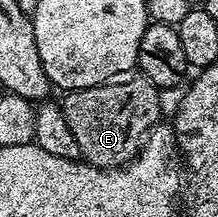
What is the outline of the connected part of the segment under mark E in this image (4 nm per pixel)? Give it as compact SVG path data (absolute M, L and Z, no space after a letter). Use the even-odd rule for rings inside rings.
M128 73L110 83L66 92L62 96L61 106L65 121L68 122L69 129L73 131L77 144L80 145L82 158L95 167L126 167L143 147L147 132L152 131L155 124L160 122L159 92L160 88L141 73Z

